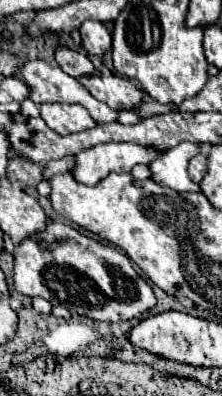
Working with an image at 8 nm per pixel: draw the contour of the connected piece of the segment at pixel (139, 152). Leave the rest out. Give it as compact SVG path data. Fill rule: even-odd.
M119 142L119 144L97 144L95 148L77 154L73 174L77 182L95 186L111 172L131 172L137 164L151 164L161 152L157 148L143 148L143 144Z

